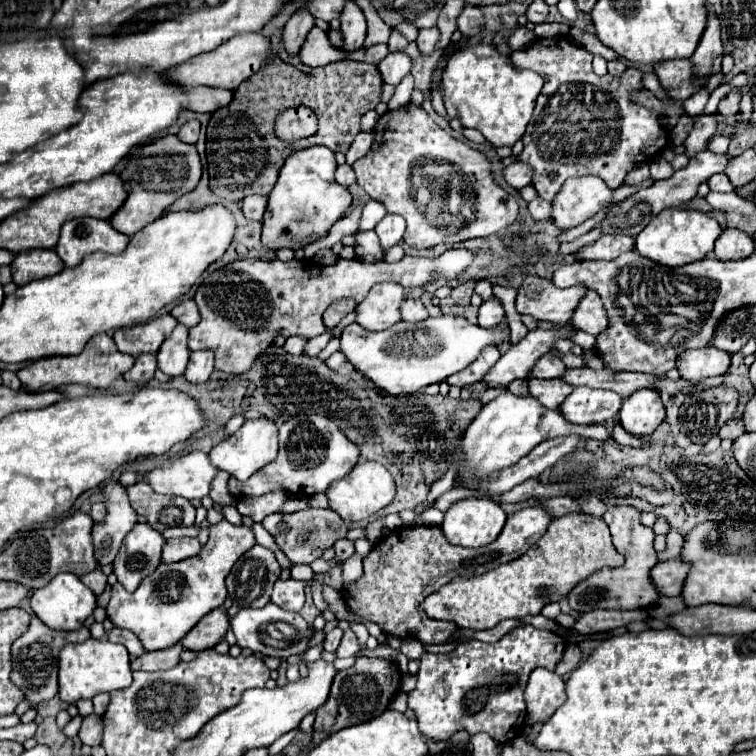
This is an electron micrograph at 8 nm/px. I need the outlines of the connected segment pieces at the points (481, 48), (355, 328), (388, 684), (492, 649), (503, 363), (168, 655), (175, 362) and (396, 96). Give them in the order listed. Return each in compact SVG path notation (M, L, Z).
M485 43L455 51L441 77L441 95L447 115L451 119L459 115L463 127L481 131L493 147L513 147L523 137L541 87L543 79L537 73L511 67L509 57L501 55L495 45Z
M441 313L437 317L427 317L423 323L399 321L397 329L393 327L385 331L365 331L357 323L351 323L341 335L339 351L365 379L373 381L379 389L391 395L405 395L415 393L431 383L441 383L449 375L465 369L479 357L483 347L497 345L499 337L501 331L473 325L463 315Z
M359 657L351 669L339 671L335 675L327 701L317 709L313 729L333 733L351 725L365 723L373 717L379 717L387 709L393 695L399 691L399 685L401 685L401 671L395 661Z
M519 625L497 643L465 641L451 653L423 653L419 659L417 687L409 693L419 731L427 739L443 741L465 729L469 735L485 731L497 743L519 737L525 729L525 683L537 667L555 671L565 651L565 639L553 631Z
M571 323L567 325L553 325L553 329L535 329L529 331L525 339L521 339L517 345L511 345L501 359L483 375L483 383L487 389L491 387L507 387L513 379L525 379L531 371L533 363L549 353L553 349L553 341L563 337L569 339L569 333L575 327Z
M181 643L169 647L169 649L161 649L161 651L153 651L153 653L143 653L141 657L131 661L131 669L133 671L163 671L163 669L171 669L179 663L179 655L181 655L183 647Z
M177 325L173 333L163 341L157 353L159 369L171 377L183 375L189 361L189 347L187 347L187 327Z
M405 75L403 81L395 87L395 93L393 93L391 101L387 103L389 109L399 109L399 107L407 105L407 103L411 101L411 93L413 93L413 89L415 89L414 78L411 77L411 75Z

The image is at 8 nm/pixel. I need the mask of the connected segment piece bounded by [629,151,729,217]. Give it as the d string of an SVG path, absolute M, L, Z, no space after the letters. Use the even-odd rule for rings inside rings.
M703 151L695 155L685 169L675 171L671 179L655 181L651 187L635 191L629 197L629 201L633 205L649 207L651 217L655 217L661 209L689 203L697 195L699 183L707 181L715 173L721 173L727 167L727 163L729 163L727 155L715 155L711 151Z

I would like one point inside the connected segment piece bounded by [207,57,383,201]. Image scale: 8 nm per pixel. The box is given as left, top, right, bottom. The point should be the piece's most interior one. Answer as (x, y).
(244, 156)

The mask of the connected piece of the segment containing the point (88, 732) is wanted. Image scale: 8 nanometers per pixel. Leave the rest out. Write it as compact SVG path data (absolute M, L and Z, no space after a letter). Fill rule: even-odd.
M93 713L83 717L81 729L79 729L79 739L83 741L83 745L91 745L91 747L101 745L101 733L103 733L103 723L99 715Z

